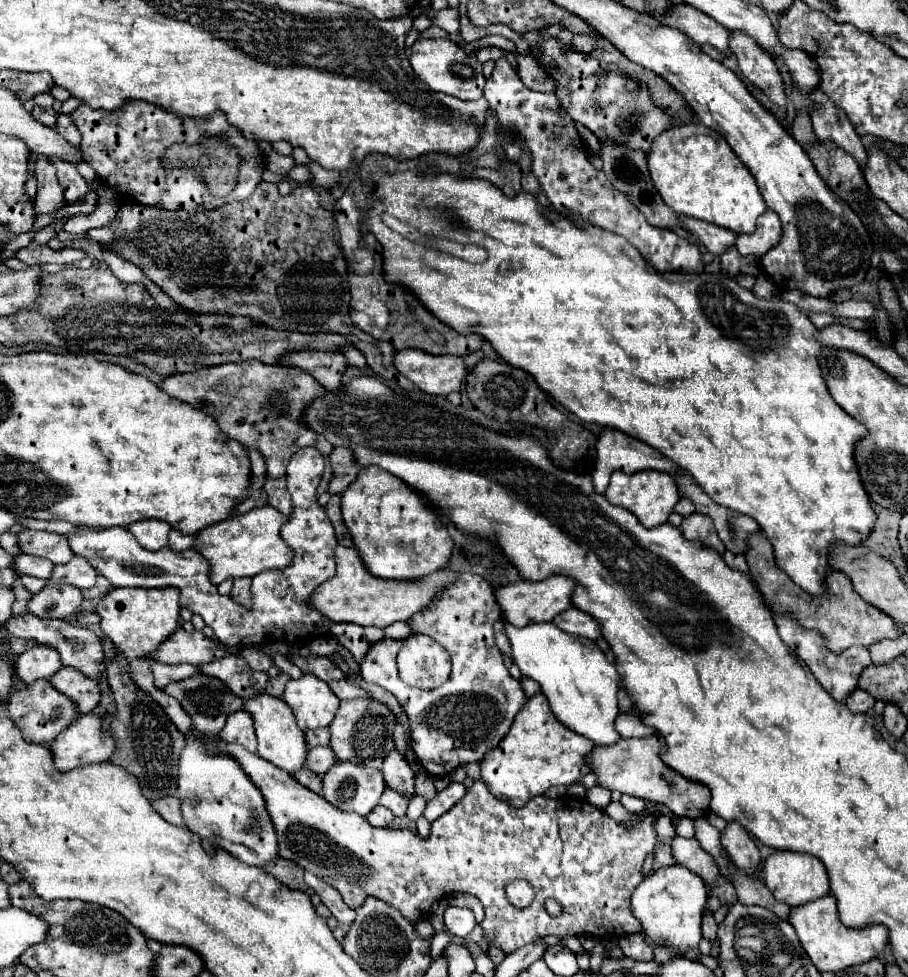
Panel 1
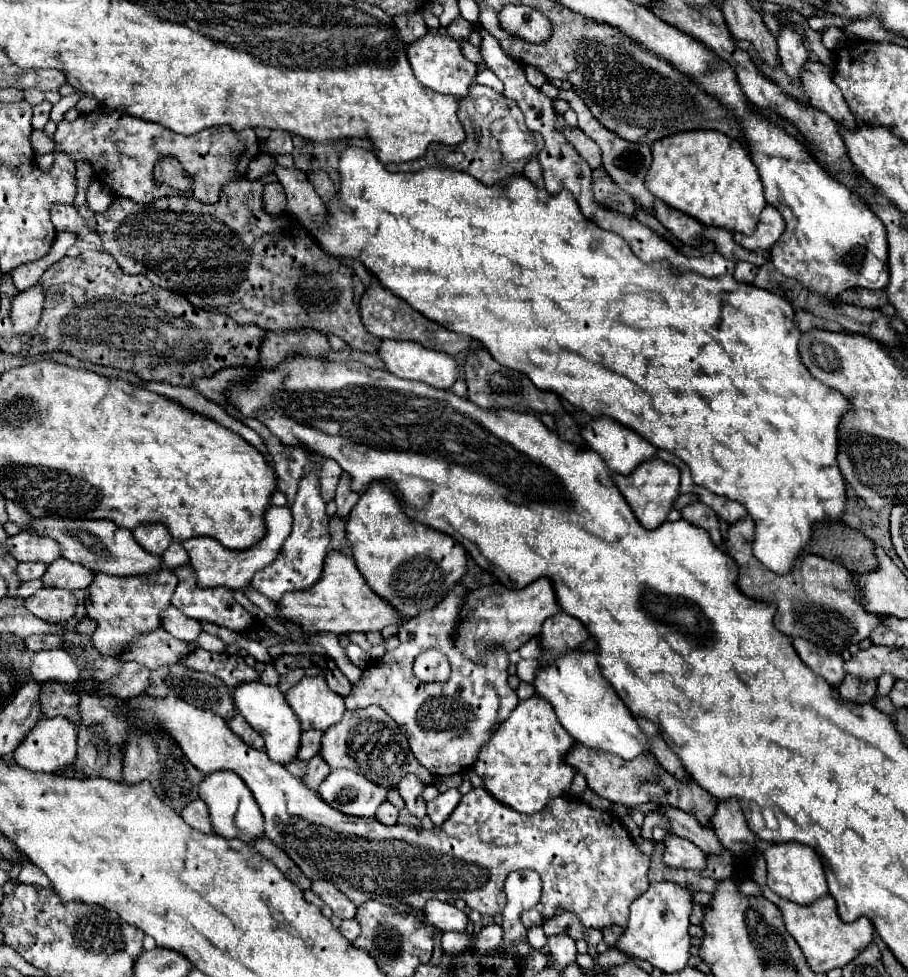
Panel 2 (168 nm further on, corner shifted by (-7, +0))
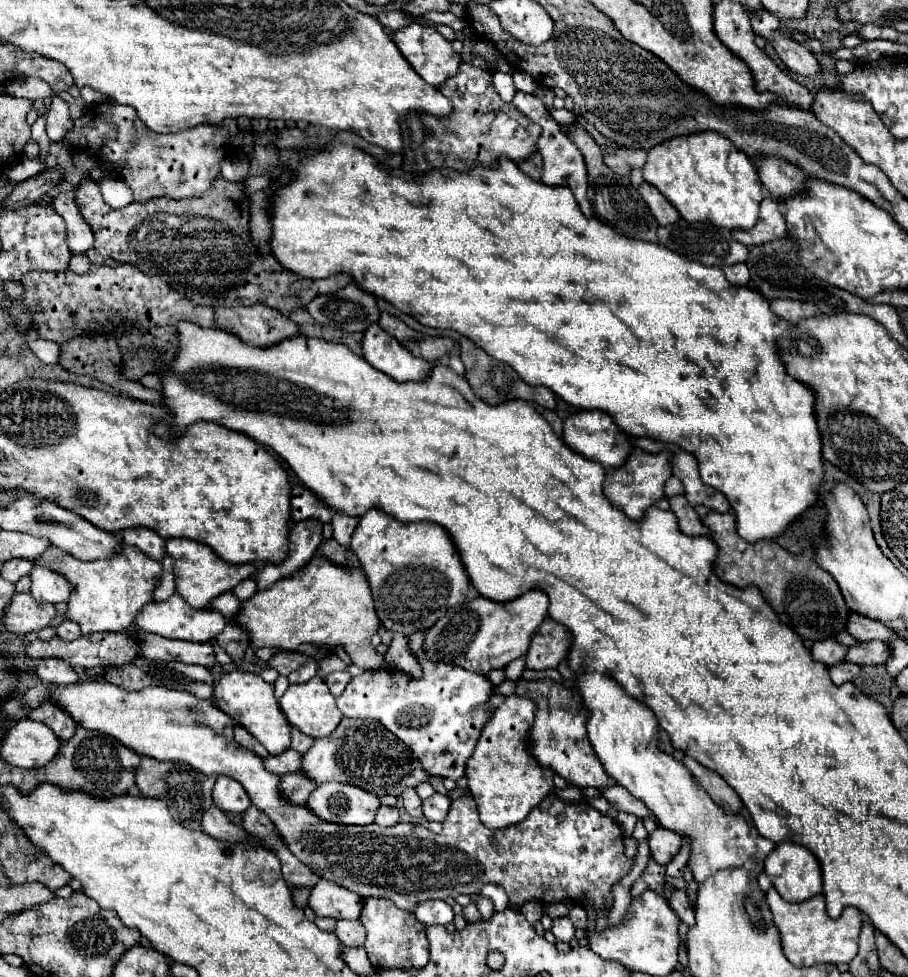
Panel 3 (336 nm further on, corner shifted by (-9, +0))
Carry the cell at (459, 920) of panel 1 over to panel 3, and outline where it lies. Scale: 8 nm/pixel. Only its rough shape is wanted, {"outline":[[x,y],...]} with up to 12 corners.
{"outline":[[426,901],[414,911],[424,925],[450,925],[446,901]]}

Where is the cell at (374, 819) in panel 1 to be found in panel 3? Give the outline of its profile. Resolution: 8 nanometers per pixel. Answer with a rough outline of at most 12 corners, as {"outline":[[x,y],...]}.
{"outline":[[380,807],[376,823],[390,827],[398,823],[398,807]]}

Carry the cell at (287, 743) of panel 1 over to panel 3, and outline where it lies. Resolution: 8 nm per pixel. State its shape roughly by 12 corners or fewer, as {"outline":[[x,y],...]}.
{"outline":[[258,673],[220,675],[214,701],[280,755],[292,725]]}

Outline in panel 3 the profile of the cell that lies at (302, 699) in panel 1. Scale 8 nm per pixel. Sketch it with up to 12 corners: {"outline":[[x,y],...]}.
{"outline":[[318,675],[290,685],[278,703],[290,725],[314,739],[342,721]]}

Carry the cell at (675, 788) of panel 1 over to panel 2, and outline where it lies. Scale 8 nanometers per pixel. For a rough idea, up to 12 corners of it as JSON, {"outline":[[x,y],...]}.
{"outline":[[576,743],[568,763],[588,787],[636,807],[692,813],[708,828],[716,799],[650,755],[624,761]]}

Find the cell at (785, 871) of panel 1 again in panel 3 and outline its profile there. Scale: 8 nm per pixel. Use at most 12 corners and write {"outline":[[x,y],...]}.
{"outline":[[778,843],[764,873],[790,903],[822,893],[820,863],[798,843]]}

